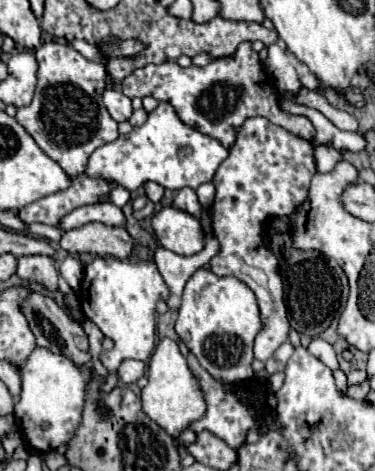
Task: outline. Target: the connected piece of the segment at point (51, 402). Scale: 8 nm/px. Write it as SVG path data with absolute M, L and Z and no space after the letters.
M36 348L22 368L22 394L16 402L16 422L32 452L50 452L72 438L80 426L84 388L88 382L88 368L76 368L68 358L52 354L46 348Z

